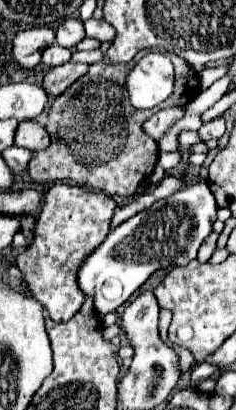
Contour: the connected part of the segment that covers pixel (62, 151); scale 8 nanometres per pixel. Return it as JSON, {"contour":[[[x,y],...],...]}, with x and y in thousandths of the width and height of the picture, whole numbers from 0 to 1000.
{"contour":[[[602,122],[538,151],[538,156],[462,156],[462,151],[411,151],[386,156],[369,171],[369,185],[352,195],[326,195],[267,224],[267,234],[242,234],[199,273],[199,298],[191,312],[216,332],[216,356],[199,366],[165,366],[140,376],[123,395],[123,424],[140,444],[191,449],[191,444],[301,444],[326,454],[360,454],[403,468],[436,468],[453,478],[564,478],[581,468],[581,454],[614,444],[665,395],[665,346],[648,337],[623,337],[606,322],[597,302],[657,278],[674,263],[648,268],[572,268],[547,254],[538,224],[530,224],[530,190],[555,176],[581,151],[623,132],[623,122]]]}

